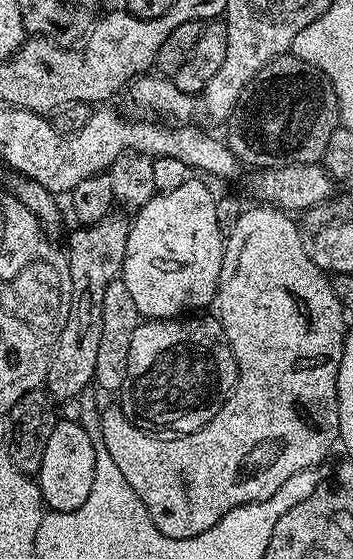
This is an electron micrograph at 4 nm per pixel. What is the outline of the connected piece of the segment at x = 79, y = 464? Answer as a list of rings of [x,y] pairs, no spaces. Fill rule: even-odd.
[[[56,420],[53,435],[49,435],[49,443],[45,443],[45,455],[41,459],[37,484],[44,506],[52,513],[77,511],[77,507],[89,499],[89,491],[93,491],[96,442],[91,441],[90,435],[81,426],[79,421]]]

